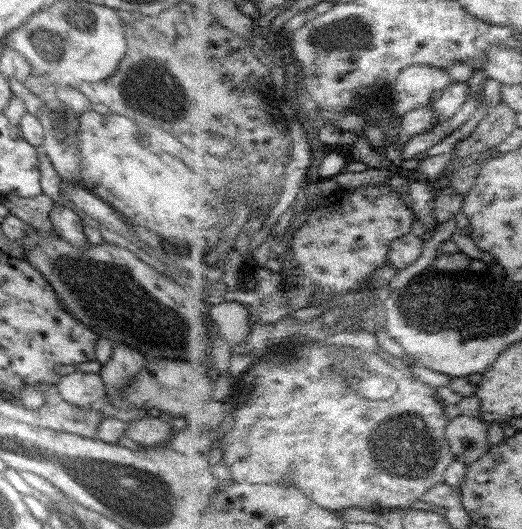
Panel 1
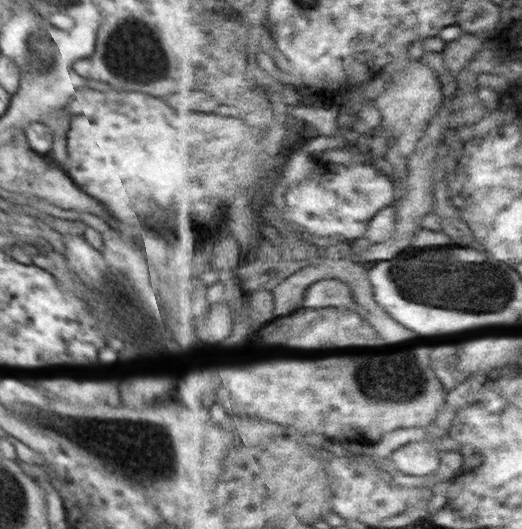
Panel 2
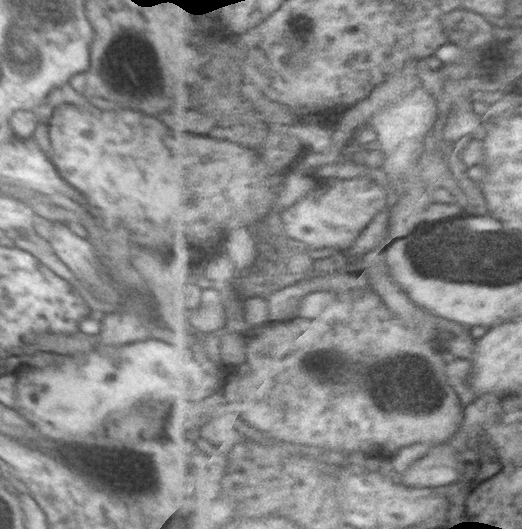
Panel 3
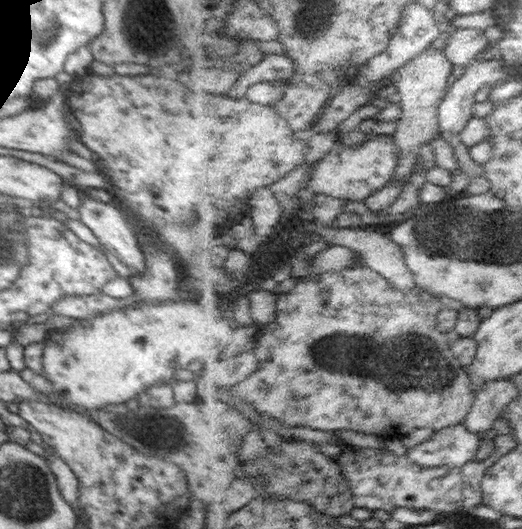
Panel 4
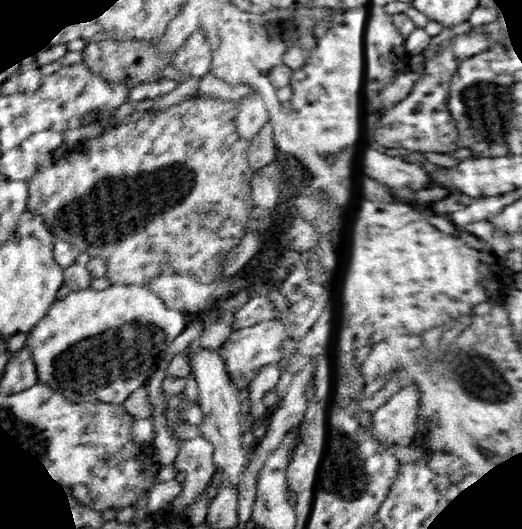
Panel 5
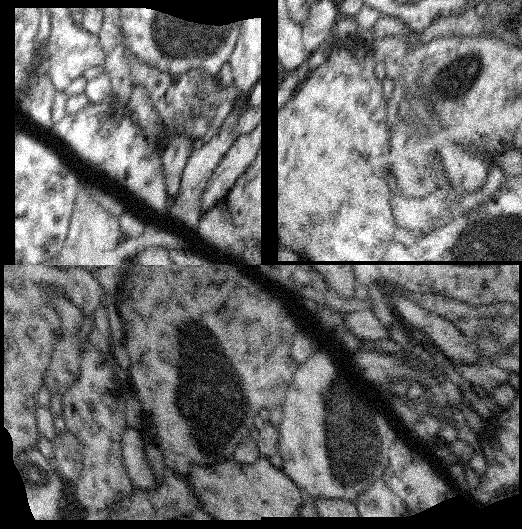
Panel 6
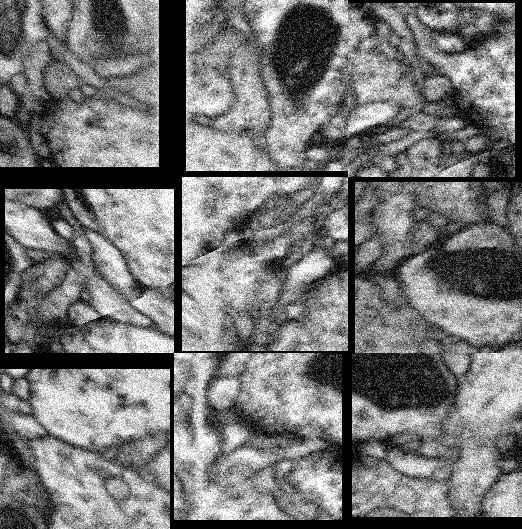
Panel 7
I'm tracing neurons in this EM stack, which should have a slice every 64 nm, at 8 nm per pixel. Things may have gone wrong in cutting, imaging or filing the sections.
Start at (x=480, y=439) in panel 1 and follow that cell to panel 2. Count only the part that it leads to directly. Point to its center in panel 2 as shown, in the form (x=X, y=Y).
(x=445, y=357)

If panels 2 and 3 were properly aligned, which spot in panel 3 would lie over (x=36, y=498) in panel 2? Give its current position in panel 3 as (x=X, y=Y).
(x=20, y=514)

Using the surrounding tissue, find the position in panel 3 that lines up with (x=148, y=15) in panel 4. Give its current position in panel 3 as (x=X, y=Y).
(x=132, y=53)

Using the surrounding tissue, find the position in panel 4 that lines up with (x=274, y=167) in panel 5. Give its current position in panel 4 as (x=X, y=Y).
(x=243, y=320)

